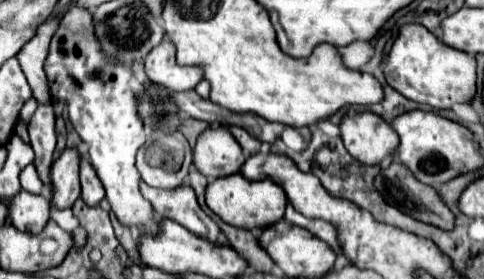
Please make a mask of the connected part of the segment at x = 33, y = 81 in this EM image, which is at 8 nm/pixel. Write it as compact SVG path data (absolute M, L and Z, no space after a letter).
M48 18L44 24L38 26L36 36L16 56L32 88L32 96L40 104L50 104L50 90L48 90L46 72L44 72L44 60L48 56L48 46L54 32L56 32L56 18Z

